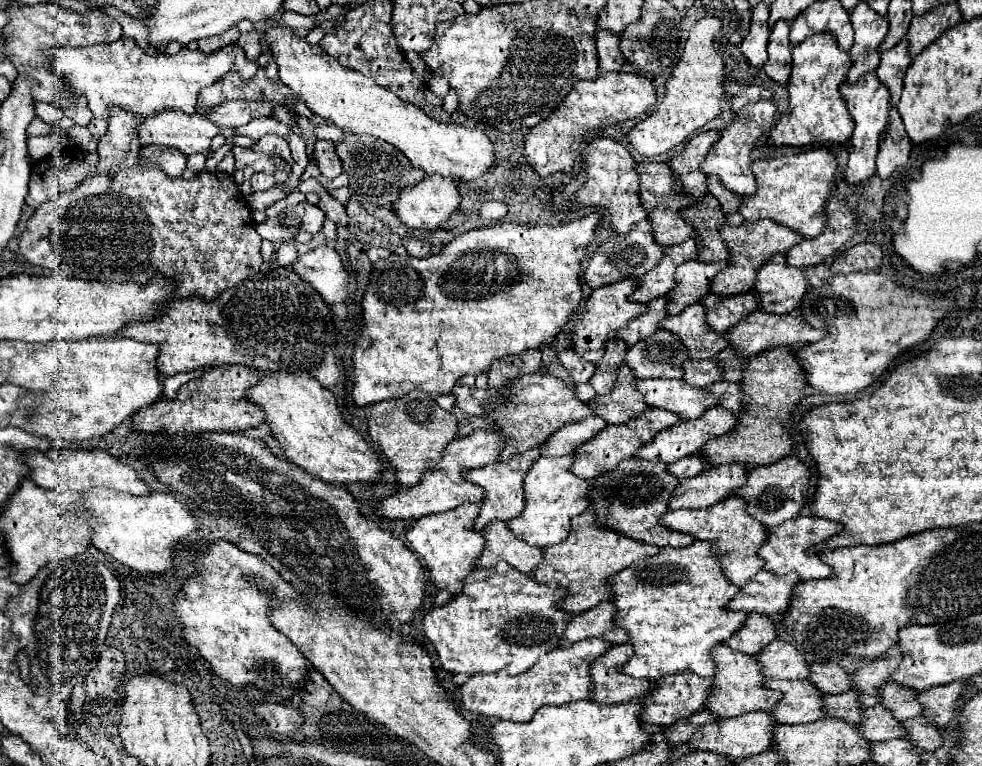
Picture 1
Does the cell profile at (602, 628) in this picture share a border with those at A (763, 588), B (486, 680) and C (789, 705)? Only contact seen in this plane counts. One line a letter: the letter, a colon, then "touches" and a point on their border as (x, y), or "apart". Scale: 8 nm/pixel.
A: apart
B: touches (587, 638)
C: apart

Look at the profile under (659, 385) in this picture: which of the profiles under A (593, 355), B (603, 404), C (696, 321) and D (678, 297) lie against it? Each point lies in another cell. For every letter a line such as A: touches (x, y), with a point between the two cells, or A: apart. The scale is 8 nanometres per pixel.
A: apart
B: touches (641, 394)
C: apart
D: apart

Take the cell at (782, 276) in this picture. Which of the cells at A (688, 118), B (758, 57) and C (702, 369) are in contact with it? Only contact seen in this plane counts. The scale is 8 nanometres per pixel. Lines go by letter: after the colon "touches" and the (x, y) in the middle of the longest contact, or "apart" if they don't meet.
A: apart
B: apart
C: apart

